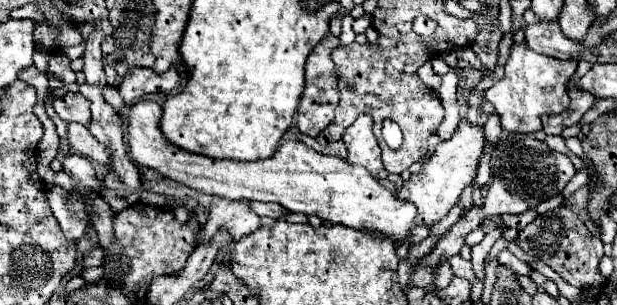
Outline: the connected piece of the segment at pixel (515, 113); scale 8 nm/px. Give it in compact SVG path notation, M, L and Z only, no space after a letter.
M527 43L513 45L507 65L505 77L485 91L485 99L495 107L495 113L501 119L503 129L511 133L537 133L543 129L543 115L559 115L567 111L565 103L569 103L569 95L565 93L567 79L577 71L577 61L561 61L553 57L545 57L529 49Z

